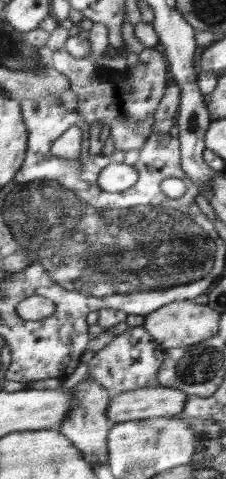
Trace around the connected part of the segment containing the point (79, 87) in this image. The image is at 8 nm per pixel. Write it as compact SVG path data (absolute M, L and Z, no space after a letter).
M147 47L141 52L139 66L125 70L125 80L113 80L110 71L99 67L93 57L75 58L65 48L50 54L50 63L71 79L73 90L79 95L79 115L85 116L89 124L100 122L110 126L111 136L117 151L143 149L153 136L155 114L167 92L171 64L168 57L157 50Z

